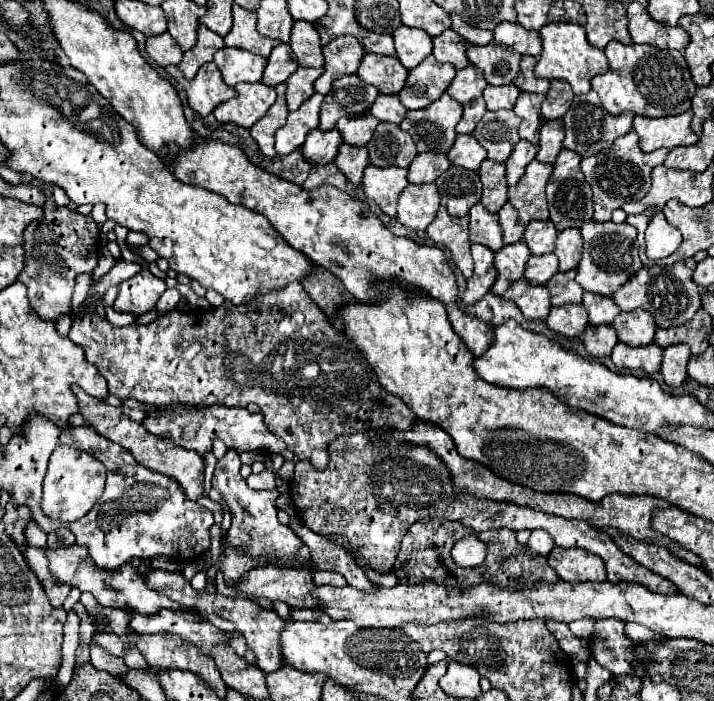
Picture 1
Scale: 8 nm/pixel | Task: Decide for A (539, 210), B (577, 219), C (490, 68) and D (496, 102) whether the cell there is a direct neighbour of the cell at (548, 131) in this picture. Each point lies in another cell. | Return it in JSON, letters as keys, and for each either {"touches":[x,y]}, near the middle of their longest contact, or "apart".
{"A":{"touches":[543,162]},"B":{"touches":[557,155]},"C":"apart","D":"apart"}

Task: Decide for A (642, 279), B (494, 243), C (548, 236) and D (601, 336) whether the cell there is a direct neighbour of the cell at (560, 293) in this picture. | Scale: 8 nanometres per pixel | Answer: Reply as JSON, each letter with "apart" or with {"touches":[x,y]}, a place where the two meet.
{"A":"apart","B":"apart","C":"apart","D":"apart"}

